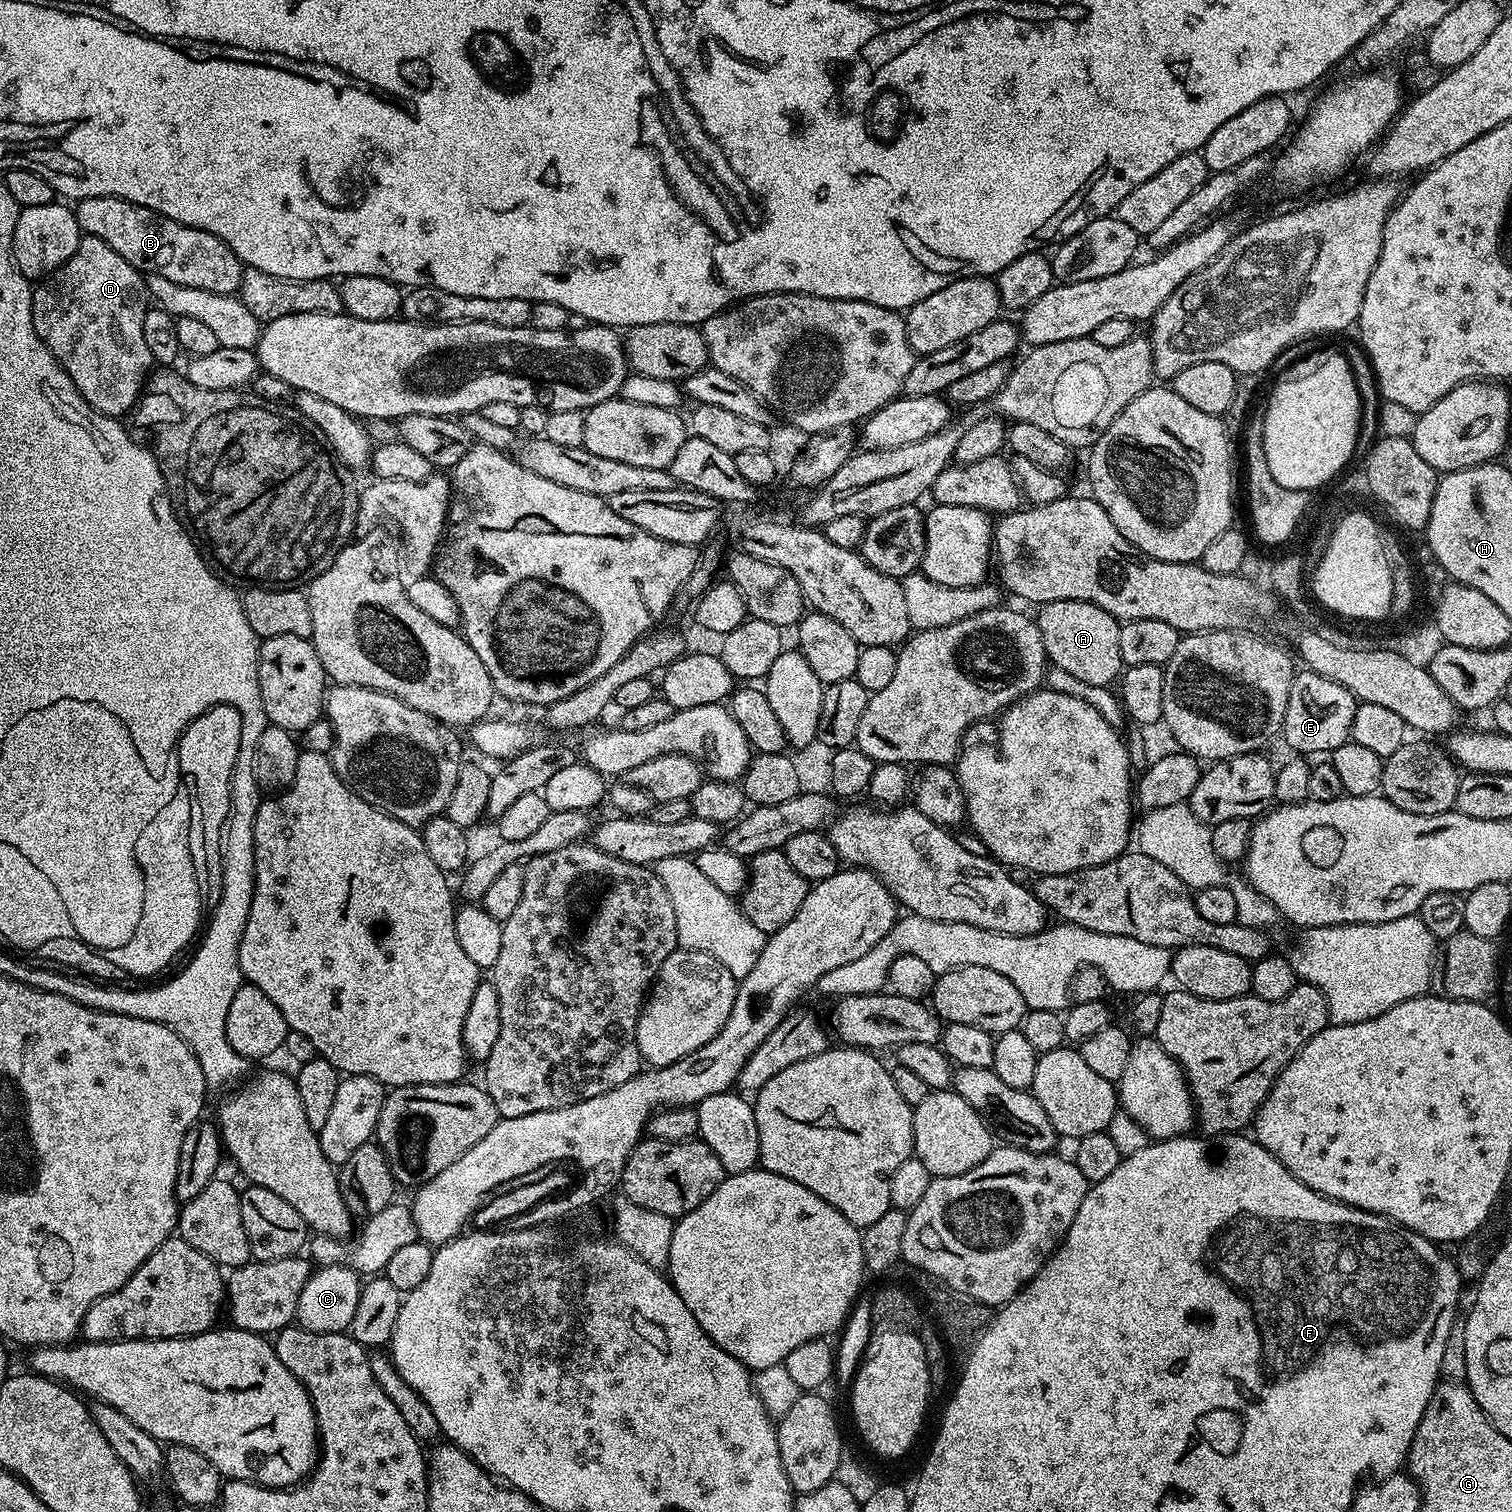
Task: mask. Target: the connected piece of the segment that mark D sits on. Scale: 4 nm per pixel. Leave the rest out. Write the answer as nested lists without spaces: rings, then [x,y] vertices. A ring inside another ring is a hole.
[[[81,235],[80,245],[76,253],[59,270],[43,277],[32,288],[32,321],[34,322],[34,330],[38,334],[38,338],[50,350],[52,357],[64,367],[66,374],[72,379],[74,386],[82,394],[82,398],[86,403],[96,412],[102,413],[103,416],[113,418],[123,417],[123,412],[124,415],[131,413],[136,406],[136,401],[140,398],[141,390],[144,389],[144,385],[154,368],[150,349],[146,347],[146,338],[142,338],[142,318],[148,313],[149,307],[150,297],[146,287],[146,280],[140,269],[130,266],[130,262],[126,262],[126,258],[122,258],[122,254],[110,250],[110,246],[106,246],[106,242],[102,242],[102,238],[94,238],[93,236]]]

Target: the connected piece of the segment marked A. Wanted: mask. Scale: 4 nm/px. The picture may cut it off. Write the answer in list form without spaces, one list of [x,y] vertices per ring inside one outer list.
[[[1059,600],[1039,605],[1037,612],[1040,613],[1035,613],[1034,619],[1049,661],[1066,675],[1092,688],[1104,688],[1121,675],[1125,667],[1122,649],[1118,646],[1121,621],[1102,610],[1102,606],[1081,600]]]

